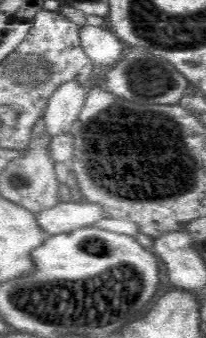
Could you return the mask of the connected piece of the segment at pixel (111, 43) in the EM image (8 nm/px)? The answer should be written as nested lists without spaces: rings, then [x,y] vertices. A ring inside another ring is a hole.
[[[87,23],[81,28],[81,44],[86,54],[103,70],[112,67],[123,58],[121,39],[117,38],[113,31],[106,25],[91,26]]]

